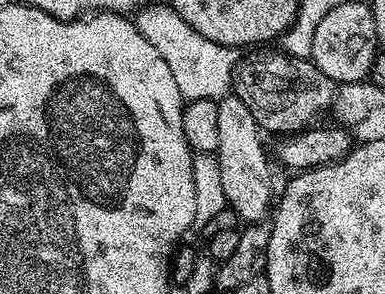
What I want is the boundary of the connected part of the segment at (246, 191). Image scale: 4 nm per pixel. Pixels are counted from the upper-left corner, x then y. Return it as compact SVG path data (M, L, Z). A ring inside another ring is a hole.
M233 92L218 101L218 146L215 155L221 168L221 183L228 207L231 207L244 223L260 223L273 204L273 178L269 154L265 152L262 131L249 108Z

